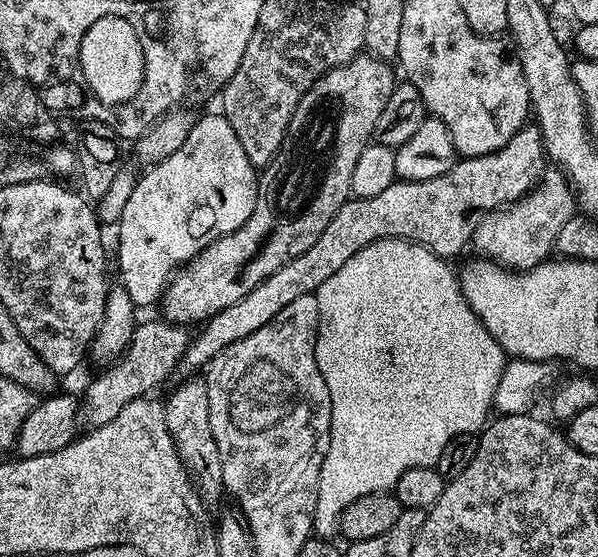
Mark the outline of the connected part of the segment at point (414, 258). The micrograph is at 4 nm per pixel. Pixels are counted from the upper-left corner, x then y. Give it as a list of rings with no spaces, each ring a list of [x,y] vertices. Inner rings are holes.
[[[384,237],[351,255],[327,283],[323,283],[316,291],[319,303],[319,323],[317,324],[317,342],[315,343],[315,363],[319,363],[319,371],[327,383],[327,391],[331,395],[331,443],[327,447],[327,455],[323,459],[323,467],[319,471],[319,491],[317,502],[313,508],[313,528],[322,538],[329,539],[339,529],[341,513],[355,499],[372,493],[384,493],[392,490],[403,471],[411,471],[411,467],[434,468],[443,455],[443,447],[464,433],[476,434],[490,420],[489,411],[494,408],[493,396],[499,385],[500,375],[505,369],[507,355],[495,343],[493,336],[483,327],[481,320],[471,311],[467,299],[461,290],[461,283],[455,269],[444,257],[435,255],[426,245],[417,241],[404,241],[402,237]]]

